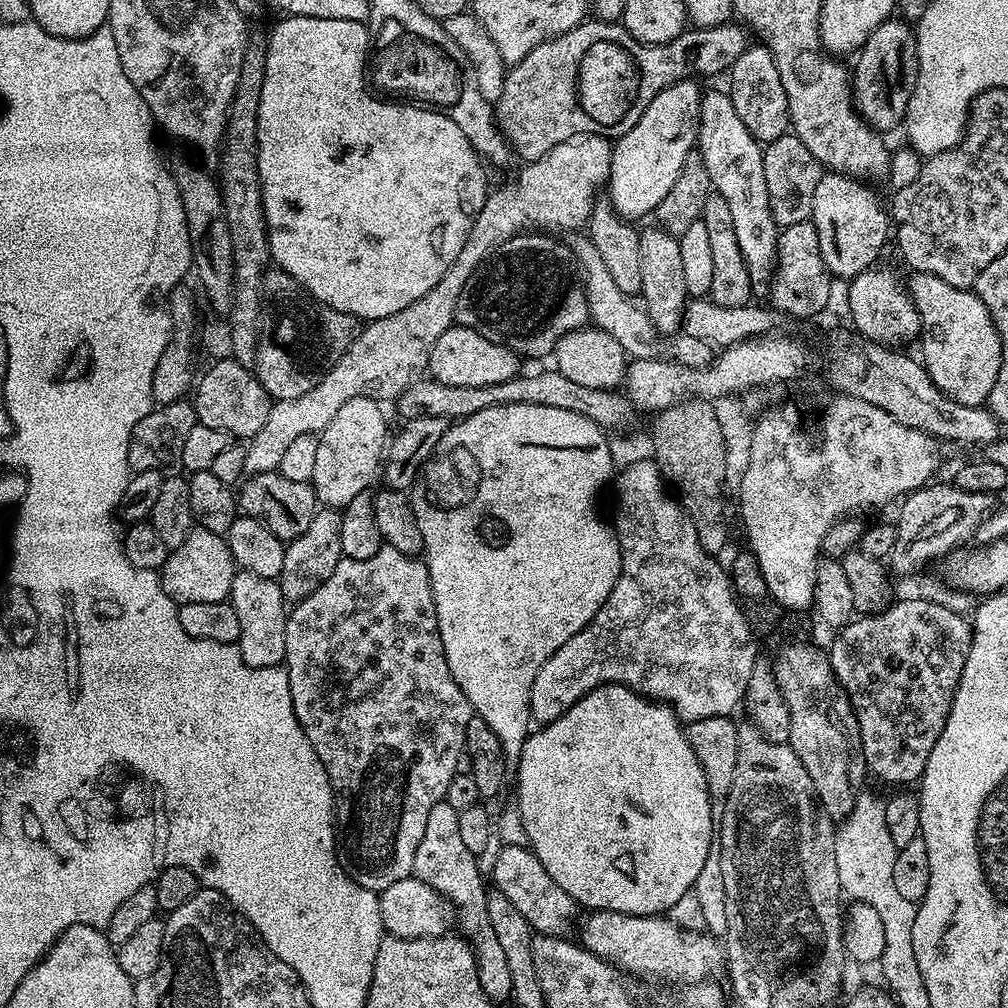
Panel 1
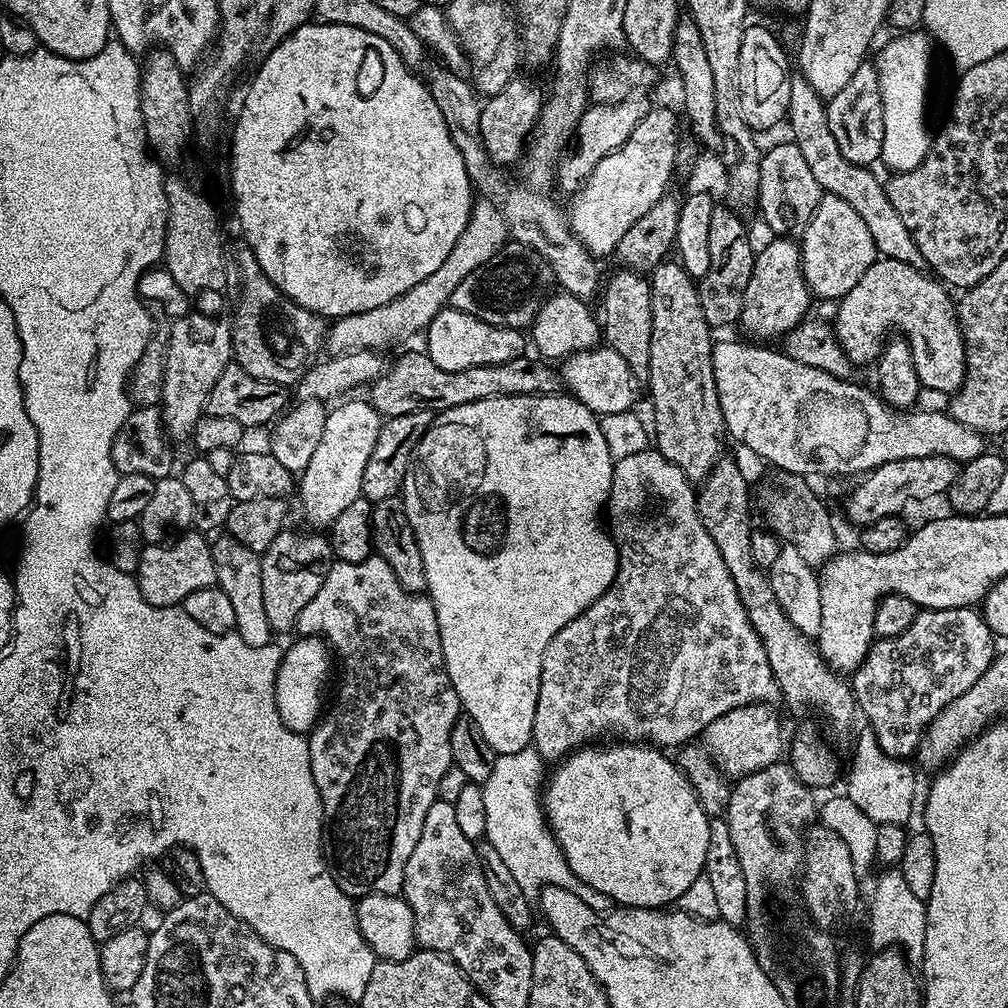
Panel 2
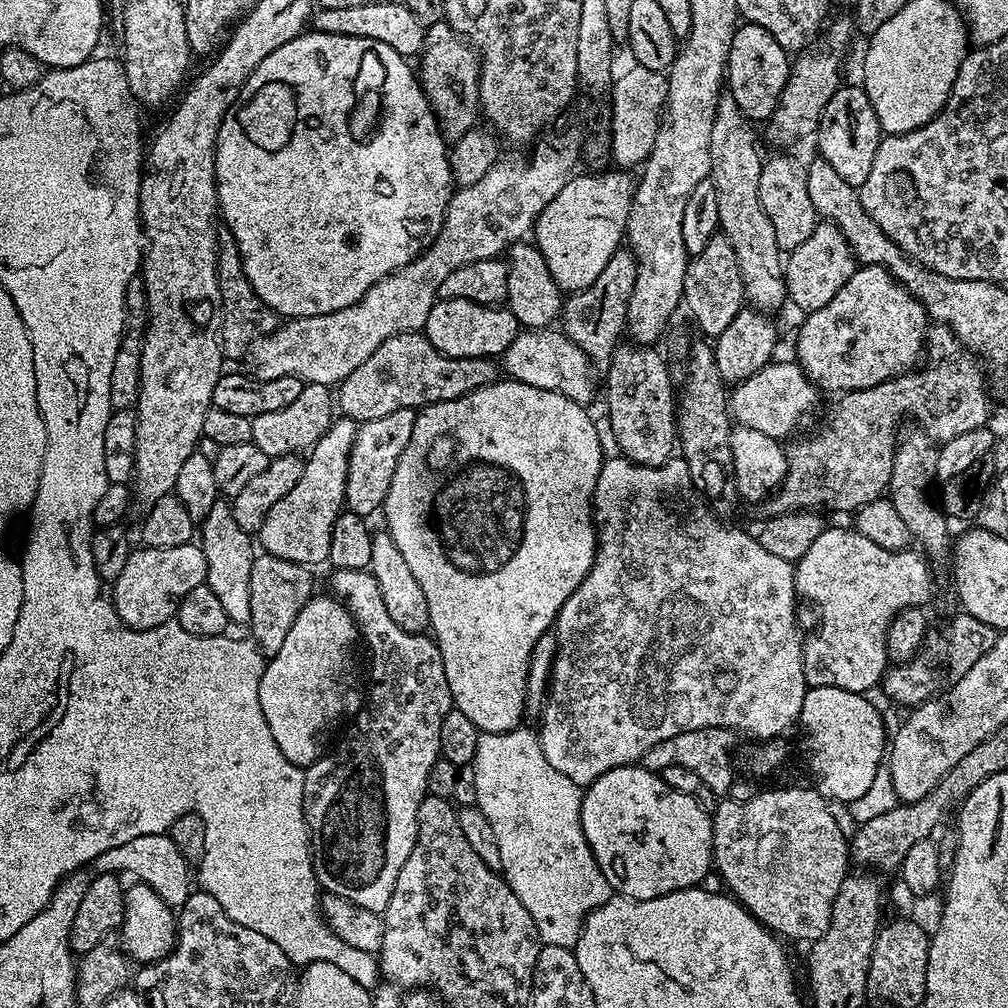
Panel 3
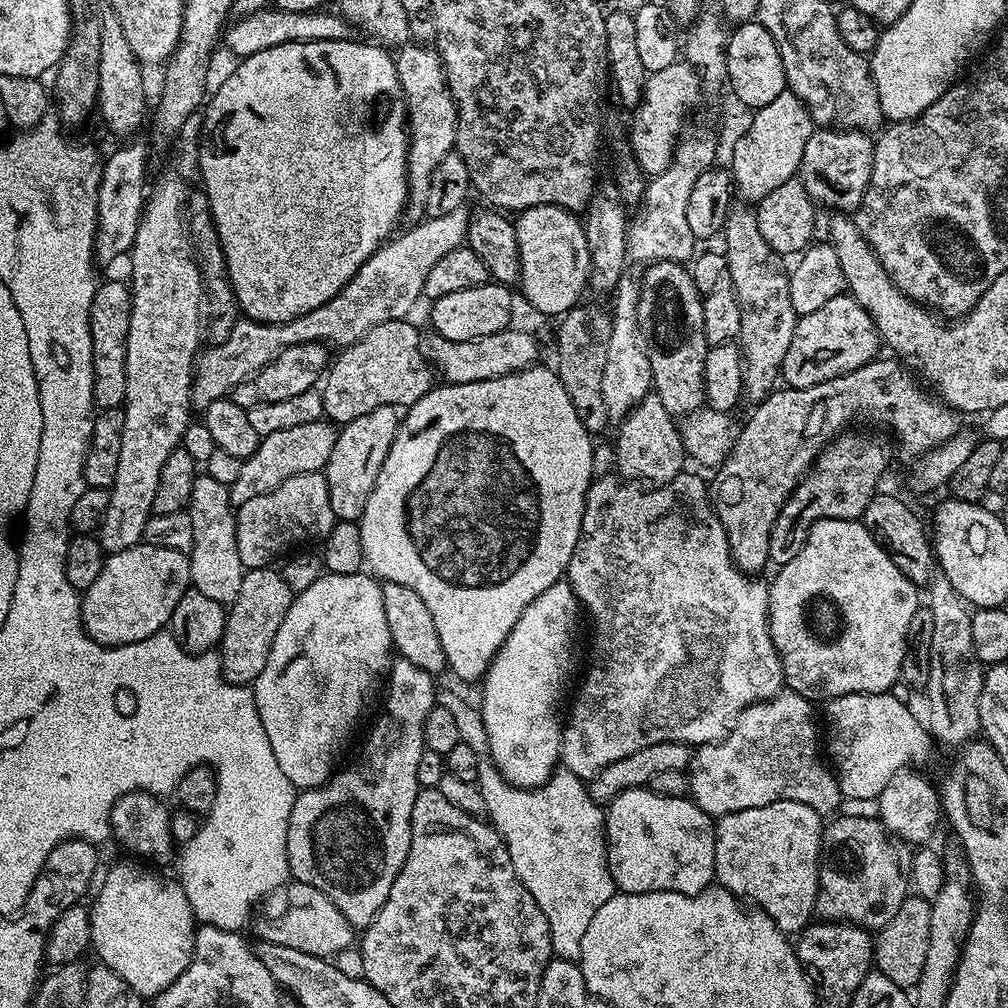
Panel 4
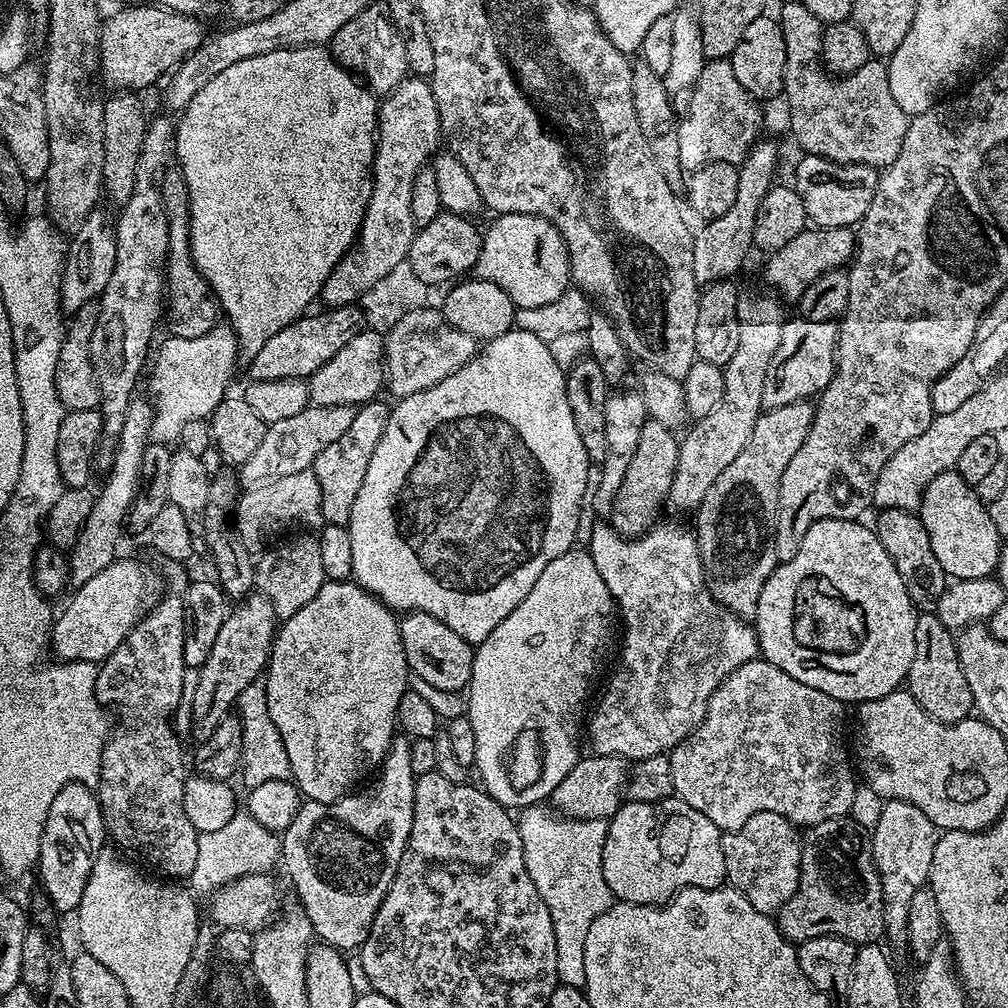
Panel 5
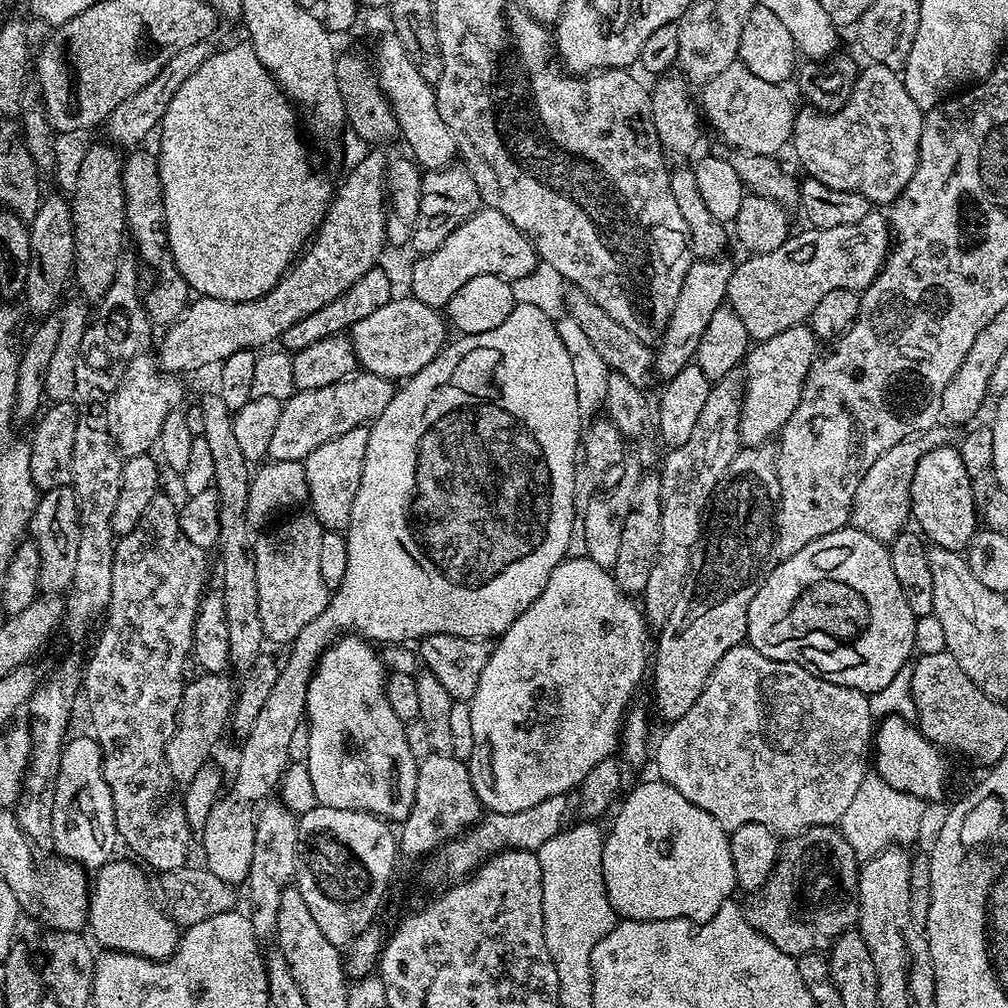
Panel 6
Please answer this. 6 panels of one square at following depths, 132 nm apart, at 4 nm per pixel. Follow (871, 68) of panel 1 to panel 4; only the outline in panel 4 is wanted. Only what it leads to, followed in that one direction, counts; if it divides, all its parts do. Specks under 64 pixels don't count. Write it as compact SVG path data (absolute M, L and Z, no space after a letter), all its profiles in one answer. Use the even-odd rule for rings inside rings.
M820 128L813 131L810 142L806 142L806 150L802 150L798 173L798 178L806 186L813 202L836 208L832 210L840 214L855 213L870 182L873 147L873 137L866 132L839 128Z

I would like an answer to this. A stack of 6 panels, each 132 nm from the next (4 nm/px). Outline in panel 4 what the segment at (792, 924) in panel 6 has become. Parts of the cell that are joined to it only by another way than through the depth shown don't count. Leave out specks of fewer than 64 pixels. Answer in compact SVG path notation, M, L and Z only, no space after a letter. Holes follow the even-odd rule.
M843 814L836 818L824 829L816 916L824 922L856 924L865 930L882 929L910 895L913 849L903 840L894 839L879 819Z

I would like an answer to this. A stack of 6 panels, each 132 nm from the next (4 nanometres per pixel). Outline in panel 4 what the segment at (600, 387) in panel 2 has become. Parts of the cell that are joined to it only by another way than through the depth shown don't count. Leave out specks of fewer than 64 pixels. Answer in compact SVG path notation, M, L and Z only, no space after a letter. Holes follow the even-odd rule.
M509 326L500 332L486 334L482 338L470 338L466 342L454 342L450 338L429 335L426 340L426 355L435 371L444 375L449 384L469 384L486 382L490 378L500 378L507 372L521 372L537 363L540 348L528 332L517 326Z

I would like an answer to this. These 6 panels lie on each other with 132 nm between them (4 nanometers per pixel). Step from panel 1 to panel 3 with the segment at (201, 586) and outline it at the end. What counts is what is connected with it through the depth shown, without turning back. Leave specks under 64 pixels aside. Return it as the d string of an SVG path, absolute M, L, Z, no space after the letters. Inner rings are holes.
M193 542L191 544L183 544L182 546L162 546L161 548L145 548L143 546L133 547L129 551L126 558L126 564L122 566L122 574L118 574L118 578L111 585L110 591L112 593L112 601L116 607L116 613L120 622L126 625L128 628L153 628L154 626L162 626L167 620L173 619L178 610L178 606L182 602L182 598L186 598L186 594L190 594L190 590L194 590L194 586L205 583L208 575L206 574L205 554L200 549L199 543Z

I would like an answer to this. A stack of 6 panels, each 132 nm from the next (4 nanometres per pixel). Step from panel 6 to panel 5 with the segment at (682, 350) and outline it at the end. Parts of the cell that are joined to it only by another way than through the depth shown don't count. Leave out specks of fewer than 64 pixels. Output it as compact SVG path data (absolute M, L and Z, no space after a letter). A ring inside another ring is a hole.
M767 138L752 145L744 161L738 167L738 190L734 203L726 214L718 214L718 218L701 223L693 235L694 246L694 278L697 284L707 286L715 280L727 280L735 277L735 272L744 264L748 251L753 251L754 218L758 218L758 206L762 206L762 198L774 187L772 175L776 172L776 163L780 160L780 152Z

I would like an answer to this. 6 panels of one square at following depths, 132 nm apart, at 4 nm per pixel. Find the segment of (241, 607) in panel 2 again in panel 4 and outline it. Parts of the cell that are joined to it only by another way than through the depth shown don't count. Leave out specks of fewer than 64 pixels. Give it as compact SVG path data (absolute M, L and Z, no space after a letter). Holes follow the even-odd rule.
M207 474L197 475L186 511L194 525L194 546L188 557L192 587L214 598L214 602L230 606L238 598L238 590L242 590L246 569L242 558L238 558L236 508L229 485L220 484Z

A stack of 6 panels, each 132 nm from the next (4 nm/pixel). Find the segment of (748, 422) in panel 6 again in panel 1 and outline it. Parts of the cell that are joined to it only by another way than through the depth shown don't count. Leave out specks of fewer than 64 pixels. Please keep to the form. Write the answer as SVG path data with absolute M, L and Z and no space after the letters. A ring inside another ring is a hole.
M918 272L911 278L907 281L908 293L916 303L922 333L919 355L934 386L954 402L962 402L962 406L987 405L1002 362L1000 335L990 310L986 310L975 291L950 286L950 282L934 278L934 274Z

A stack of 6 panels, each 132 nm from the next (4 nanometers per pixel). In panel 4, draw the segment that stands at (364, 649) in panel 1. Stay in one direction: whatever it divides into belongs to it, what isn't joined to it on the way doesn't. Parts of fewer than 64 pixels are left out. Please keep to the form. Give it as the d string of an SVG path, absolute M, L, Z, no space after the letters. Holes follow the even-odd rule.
M403 658L393 659L390 671L386 676L387 680L388 697L384 700L384 709L381 710L380 717L376 720L376 725L368 732L368 741L365 742L364 749L360 752L360 757L349 768L342 769L343 767L341 767L339 770L333 771L332 776L322 786L305 788L297 795L294 806L290 810L290 822L288 823L288 833L286 834L288 871L291 879L322 890L322 894L326 894L326 898L330 898L330 902L334 902L334 906L338 906L338 910L342 910L342 914L346 914L346 918L352 923L352 927L357 930L367 928L370 922L376 920L378 910L382 910L382 906L390 894L390 886L394 886L394 878L398 878L398 874L406 862L406 854L410 850L410 842L412 841L410 814L414 810L414 798L420 793L421 789L418 782L418 761L421 760L425 750L424 727L426 726L426 714L430 714L432 707L438 703L438 687L436 688L435 682L432 681L435 680L433 673L422 670L422 666L418 666L414 662Z

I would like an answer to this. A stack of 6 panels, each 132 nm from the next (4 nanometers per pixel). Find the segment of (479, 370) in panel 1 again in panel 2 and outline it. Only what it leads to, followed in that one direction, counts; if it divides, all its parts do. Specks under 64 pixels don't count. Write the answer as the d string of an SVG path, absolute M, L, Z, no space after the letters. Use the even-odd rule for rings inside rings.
M445 306L433 318L426 329L428 357L434 366L442 366L442 370L470 370L470 366L490 366L510 362L514 358L525 355L526 336L519 328L503 328L490 322L482 322L482 318L474 318L474 314L466 314L462 310Z

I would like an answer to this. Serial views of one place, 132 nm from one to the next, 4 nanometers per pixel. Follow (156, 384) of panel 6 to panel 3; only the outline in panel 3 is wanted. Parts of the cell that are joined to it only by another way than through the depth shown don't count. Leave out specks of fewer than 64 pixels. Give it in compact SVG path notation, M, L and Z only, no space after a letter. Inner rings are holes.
M560 132L553 144L548 140L535 144L531 145L532 157L528 161L501 159L489 172L482 174L482 178L478 178L474 186L456 188L452 193L452 201L448 203L440 232L424 251L397 272L374 282L374 286L370 286L370 290L366 290L366 294L362 294L362 298L358 298L354 306L346 306L346 310L334 310L334 314L289 319L273 332L256 339L249 345L249 357L253 359L251 375L262 381L286 376L298 377L304 383L332 388L345 380L362 362L366 362L366 358L370 358L370 354L374 354L374 350L378 350L378 346L382 346L386 338L421 331L430 310L436 305L438 286L442 286L442 281L449 274L454 274L454 270L470 266L470 262L495 260L512 245L521 243L527 237L524 235L527 232L529 235L535 229L538 214L542 214L542 210L546 210L546 206L554 202L562 186L566 186L566 182L577 171L576 163L581 163L582 160L582 140L579 135L576 137L572 132Z

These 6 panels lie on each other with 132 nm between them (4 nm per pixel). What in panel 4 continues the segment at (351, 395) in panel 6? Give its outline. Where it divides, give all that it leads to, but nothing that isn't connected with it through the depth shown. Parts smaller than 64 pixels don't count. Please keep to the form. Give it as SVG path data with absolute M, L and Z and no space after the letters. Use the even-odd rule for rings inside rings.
M321 418L306 422L303 426L277 430L275 434L263 437L258 450L254 450L254 454L242 461L238 478L230 486L233 505L239 506L250 502L250 498L258 498L258 494L270 494L278 490L278 486L282 486L286 478L321 471L334 450L337 431L337 425Z

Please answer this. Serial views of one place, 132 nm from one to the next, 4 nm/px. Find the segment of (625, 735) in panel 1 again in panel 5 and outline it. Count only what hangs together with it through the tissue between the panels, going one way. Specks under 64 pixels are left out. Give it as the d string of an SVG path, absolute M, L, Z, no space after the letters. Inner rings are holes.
M679 798L621 803L608 821L602 874L613 897L626 904L667 904L681 888L719 888L725 883L721 831Z

